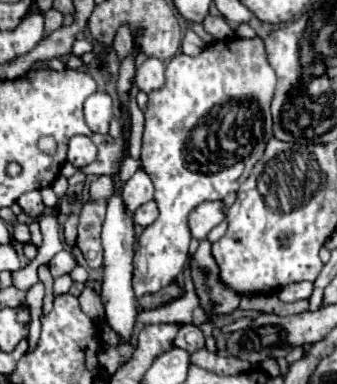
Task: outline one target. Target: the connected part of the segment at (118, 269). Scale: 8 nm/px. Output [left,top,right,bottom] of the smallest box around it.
[102,179,136,341]

